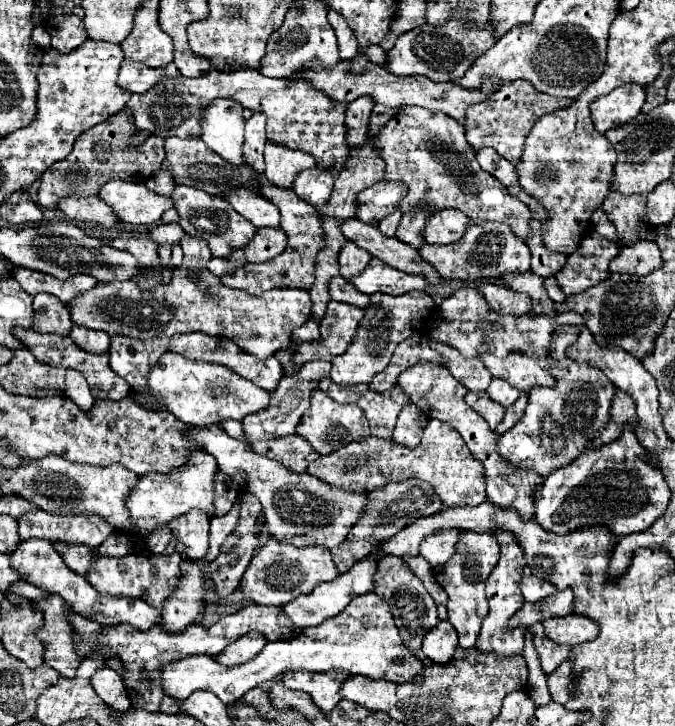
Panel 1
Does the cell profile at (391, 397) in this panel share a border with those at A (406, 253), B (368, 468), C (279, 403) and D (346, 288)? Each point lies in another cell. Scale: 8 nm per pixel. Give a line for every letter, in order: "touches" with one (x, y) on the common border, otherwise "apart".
A: apart
B: touches (380, 437)
C: touches (321, 378)
D: apart

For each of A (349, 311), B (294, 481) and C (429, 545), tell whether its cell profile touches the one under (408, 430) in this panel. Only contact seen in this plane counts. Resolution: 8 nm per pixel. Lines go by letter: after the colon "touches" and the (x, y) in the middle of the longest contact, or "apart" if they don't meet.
A: apart
B: apart
C: apart

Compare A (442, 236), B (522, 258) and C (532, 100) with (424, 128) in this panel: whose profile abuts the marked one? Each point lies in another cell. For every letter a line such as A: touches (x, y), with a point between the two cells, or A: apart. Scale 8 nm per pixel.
A: touches (455, 209)
B: touches (485, 222)
C: touches (467, 140)

